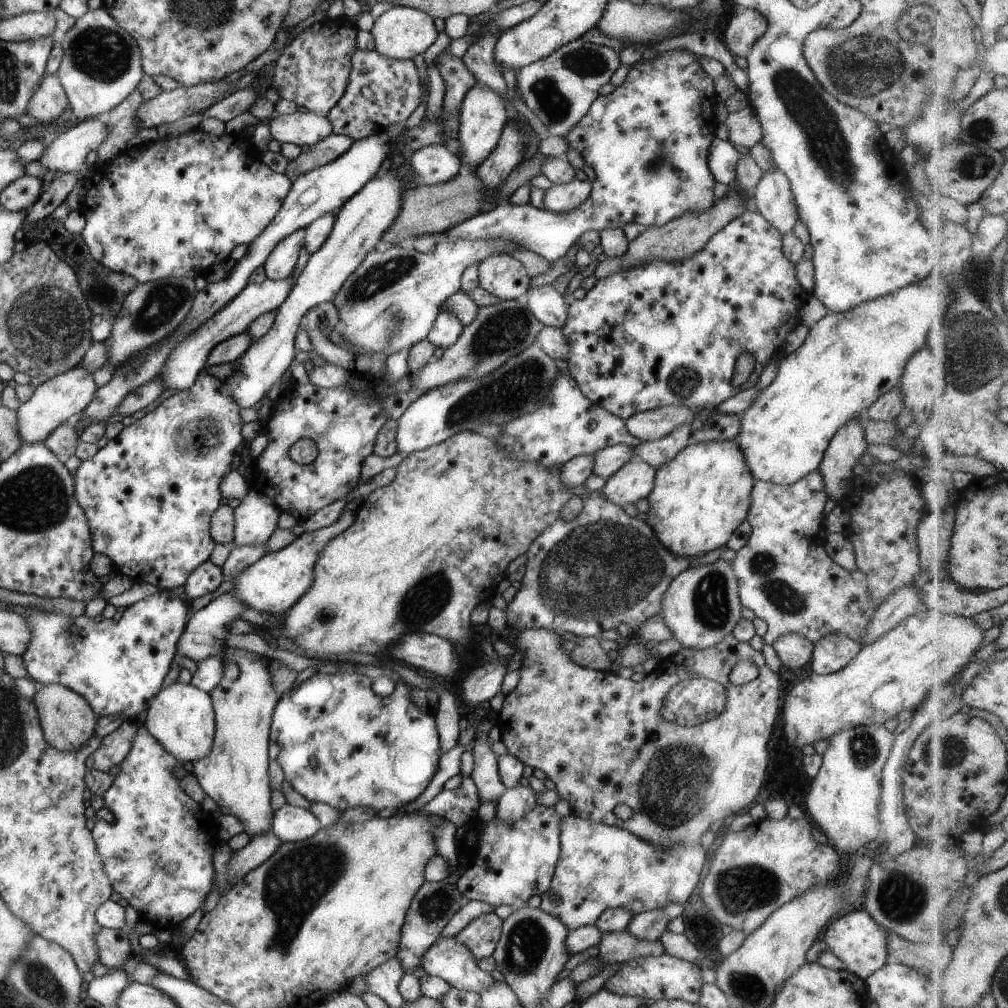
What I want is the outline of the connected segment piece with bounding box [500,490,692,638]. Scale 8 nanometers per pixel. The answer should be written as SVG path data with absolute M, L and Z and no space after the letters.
M600 490L582 499L583 508L576 518L555 520L531 541L524 552L526 567L523 577L511 600L500 605L505 612L506 627L513 629L512 633L544 628L556 633L564 630L597 638L603 630L615 629L618 624L624 624L635 632L642 622L658 614L665 589L691 563L687 557L672 555L655 538L645 521L630 517L620 506L605 499Z

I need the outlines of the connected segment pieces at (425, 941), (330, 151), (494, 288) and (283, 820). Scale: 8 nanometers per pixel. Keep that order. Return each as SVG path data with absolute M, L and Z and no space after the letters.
M446 879L425 881L413 895L400 928L400 939L396 951L396 957L400 960L403 973L396 987L403 1000L411 1002L422 995L419 979L411 974L411 970L418 967L420 956L437 940L455 911L458 911L467 901L457 887Z
M329 133L307 150L301 151L296 158L288 160L284 174L293 180L300 174L323 166L335 160L353 141L349 137Z
M489 255L478 264L478 286L497 299L524 295L530 278L523 264L508 255Z
M283 803L272 814L270 829L282 843L302 841L320 829L317 818L307 809Z

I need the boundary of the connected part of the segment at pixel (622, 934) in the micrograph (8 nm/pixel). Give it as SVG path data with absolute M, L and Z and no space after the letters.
M624 930L603 933L598 943L601 966L628 961L633 957L656 957L664 954L663 945L658 940L639 940Z

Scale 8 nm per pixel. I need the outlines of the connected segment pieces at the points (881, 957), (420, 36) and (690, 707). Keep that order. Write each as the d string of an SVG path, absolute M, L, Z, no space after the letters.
M864 909L851 910L840 918L829 922L823 932L822 940L827 948L846 966L846 971L857 975L859 978L869 976L874 970L884 965L886 949L887 930L877 924Z
M392 5L388 10L377 16L372 24L370 33L373 35L374 48L381 56L390 59L411 59L416 54L423 54L435 40L439 23L423 11Z
M696 677L679 681L662 698L660 717L677 726L692 727L715 718L726 705L726 692L718 682Z

